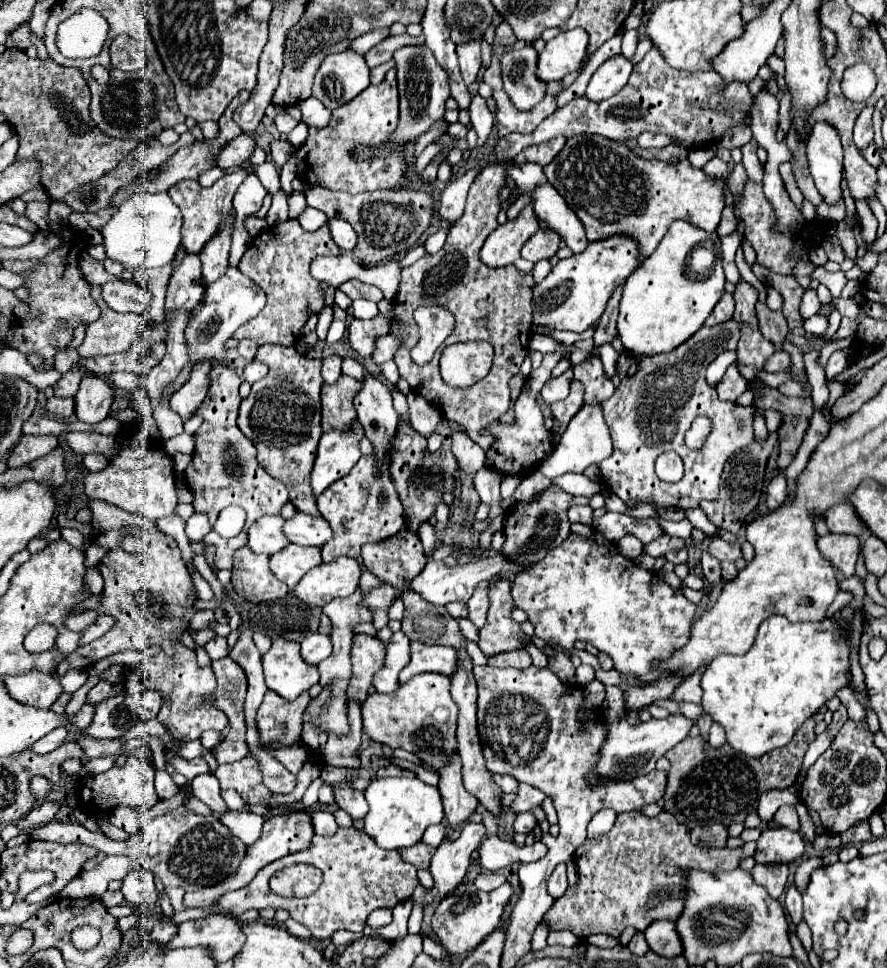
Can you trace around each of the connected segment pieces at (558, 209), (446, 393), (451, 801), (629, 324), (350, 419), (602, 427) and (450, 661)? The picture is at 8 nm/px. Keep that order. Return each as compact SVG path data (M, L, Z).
M542 183L530 191L530 203L534 203L534 213L548 221L574 253L582 253L586 249L588 239L578 223L578 217L550 183Z
M492 163L490 167L484 167L484 171L470 185L464 215L450 227L442 251L438 251L436 255L424 255L414 265L402 271L398 295L392 305L392 319L402 321L406 325L412 319L416 307L422 305L446 307L456 317L456 333L452 333L442 347L454 341L468 341L468 339L484 339L494 345L494 365L490 369L490 375L486 375L486 379L482 379L474 387L466 389L446 385L440 373L430 369L430 363L416 365L410 359L408 351L410 335L404 341L400 341L400 347L394 353L400 377L404 377L410 383L412 391L422 395L440 411L444 411L446 419L466 427L470 438L485 451L490 448L494 438L481 434L480 431L490 427L490 423L498 421L498 417L508 411L510 405L508 381L520 371L520 365L528 355L528 341L532 337L530 303L532 303L532 287L536 285L532 273L524 273L514 265L496 269L482 267L478 259L478 251L486 235L498 227L496 223L496 215L500 211L498 191L504 185L504 179L506 179L506 169L502 165Z
M458 751L438 769L440 775L438 791L442 795L448 827L456 827L462 821L466 821L468 815L478 807L478 799L464 789L460 771L462 771L462 761Z
M674 221L668 227L664 239L658 243L656 251L626 279L620 299L620 315L616 321L618 335L626 351L644 357L670 353L704 325L706 317L712 313L714 305L722 297L726 283L720 257L716 257L710 277L692 281L684 275L688 255L696 245L704 241L708 241L706 231L690 227L690 223Z
M340 375L338 383L322 387L322 429L328 431L350 431L352 423L356 421L354 397L360 391L362 383Z
M584 403L582 409L572 417L566 431L562 433L562 439L558 447L542 461L542 467L538 467L546 477L556 479L564 473L582 473L588 465L598 463L612 455L612 441L610 441L610 429L602 417L600 403Z
M410 641L410 663L400 671L398 681L406 683L410 677L432 671L452 675L456 667L456 651L442 645L424 645L422 641Z

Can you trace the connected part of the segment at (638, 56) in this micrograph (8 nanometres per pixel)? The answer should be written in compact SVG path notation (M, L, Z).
M644 37L644 39L638 43L638 47L636 47L636 53L630 57L630 63L632 63L632 65L640 63L640 61L644 59L644 55L646 55L646 53L648 53L652 47L654 47L654 45L650 43L650 39L646 39L646 37Z

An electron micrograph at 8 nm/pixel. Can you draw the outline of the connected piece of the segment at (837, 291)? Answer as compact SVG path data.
M817 267L816 271L811 274L811 278L824 284L831 291L832 298L840 297L841 292L848 281L844 272L838 271L830 273L823 267Z

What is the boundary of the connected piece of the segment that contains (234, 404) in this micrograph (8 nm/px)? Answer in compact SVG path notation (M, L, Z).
M214 363L210 371L210 389L202 405L198 407L196 415L202 417L200 429L194 433L196 439L196 449L190 465L184 471L184 481L188 489L194 495L194 509L200 513L206 513L210 519L210 525L216 523L218 513L228 507L228 505L240 505L246 509L246 525L242 533L238 533L232 539L220 537L216 531L208 533L204 537L204 545L214 545L216 555L214 555L214 567L216 569L230 569L232 567L232 555L238 547L246 545L246 529L260 519L262 515L278 515L282 505L288 501L288 491L286 487L270 477L256 461L256 445L244 437L244 433L236 425L238 417L238 407L240 407L240 397L238 397L238 387L240 387L240 377L236 371L222 363Z

